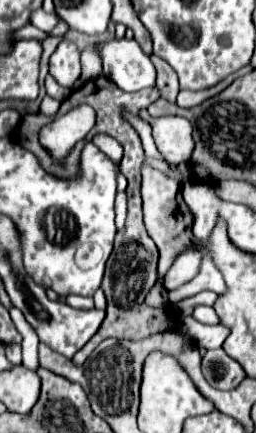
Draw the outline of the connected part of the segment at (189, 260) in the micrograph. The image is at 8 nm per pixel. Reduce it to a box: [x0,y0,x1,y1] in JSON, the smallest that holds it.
[166,249,200,291]

